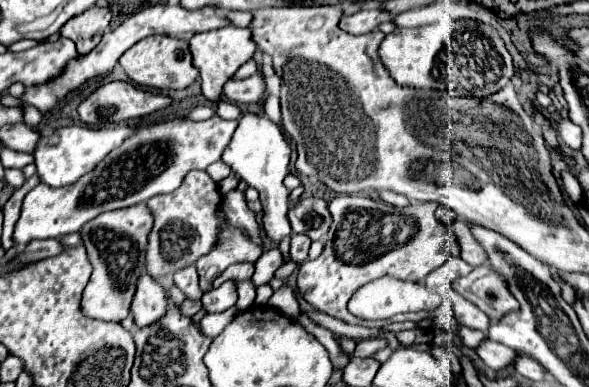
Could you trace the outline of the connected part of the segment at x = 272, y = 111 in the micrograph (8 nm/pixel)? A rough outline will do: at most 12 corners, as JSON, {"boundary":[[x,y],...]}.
{"boundary":[[278,97],[266,99],[266,117],[282,129]]}

